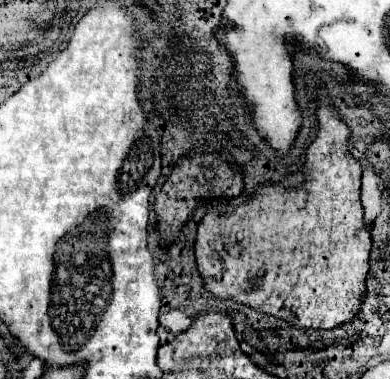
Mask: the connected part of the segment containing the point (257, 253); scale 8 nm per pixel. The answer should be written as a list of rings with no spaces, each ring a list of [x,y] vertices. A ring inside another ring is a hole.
[[[323,92],[321,108],[317,112],[317,138],[307,150],[307,162],[303,168],[307,182],[289,190],[281,184],[261,186],[257,188],[257,194],[243,202],[233,214],[207,214],[197,230],[195,242],[197,270],[203,278],[205,290],[217,298],[235,300],[305,330],[331,330],[357,316],[365,298],[365,276],[371,250],[371,234],[365,228],[363,206],[359,200],[361,164],[347,152],[349,128],[339,120],[325,96],[327,92]]]

